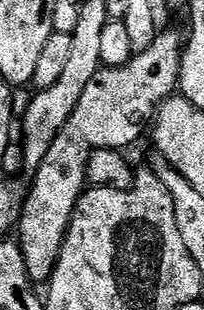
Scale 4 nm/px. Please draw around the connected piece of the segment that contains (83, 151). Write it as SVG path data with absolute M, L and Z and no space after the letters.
M159 30L154 44L144 52L135 54L130 62L123 67L103 66L96 72L84 89L79 104L76 105L67 124L56 136L48 155L37 171L33 172L34 184L29 184L25 203L22 204L20 222L17 224L17 238L20 240L26 278L31 284L49 284L54 277L54 270L58 268L58 258L62 247L66 243L66 234L70 228L70 218L88 187L87 164L91 155L97 148L106 148L110 151L121 152L124 147L130 147L142 135L142 130L151 126L152 120L157 116L161 106L179 90L181 77L181 63L184 48L184 39L174 31Z

